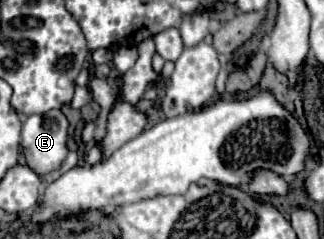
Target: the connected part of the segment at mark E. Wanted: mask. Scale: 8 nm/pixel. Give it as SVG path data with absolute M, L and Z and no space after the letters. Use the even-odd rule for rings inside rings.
M61 110L33 114L25 120L21 148L27 166L37 174L57 170L67 156L67 118Z

